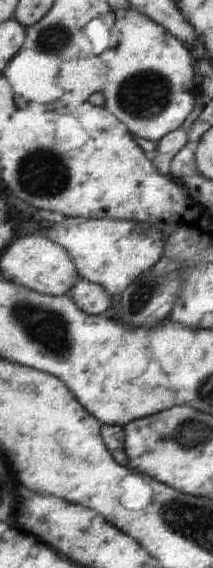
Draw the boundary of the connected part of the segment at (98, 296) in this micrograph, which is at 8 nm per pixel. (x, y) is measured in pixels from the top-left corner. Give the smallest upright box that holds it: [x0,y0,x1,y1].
[68,280,111,316]

